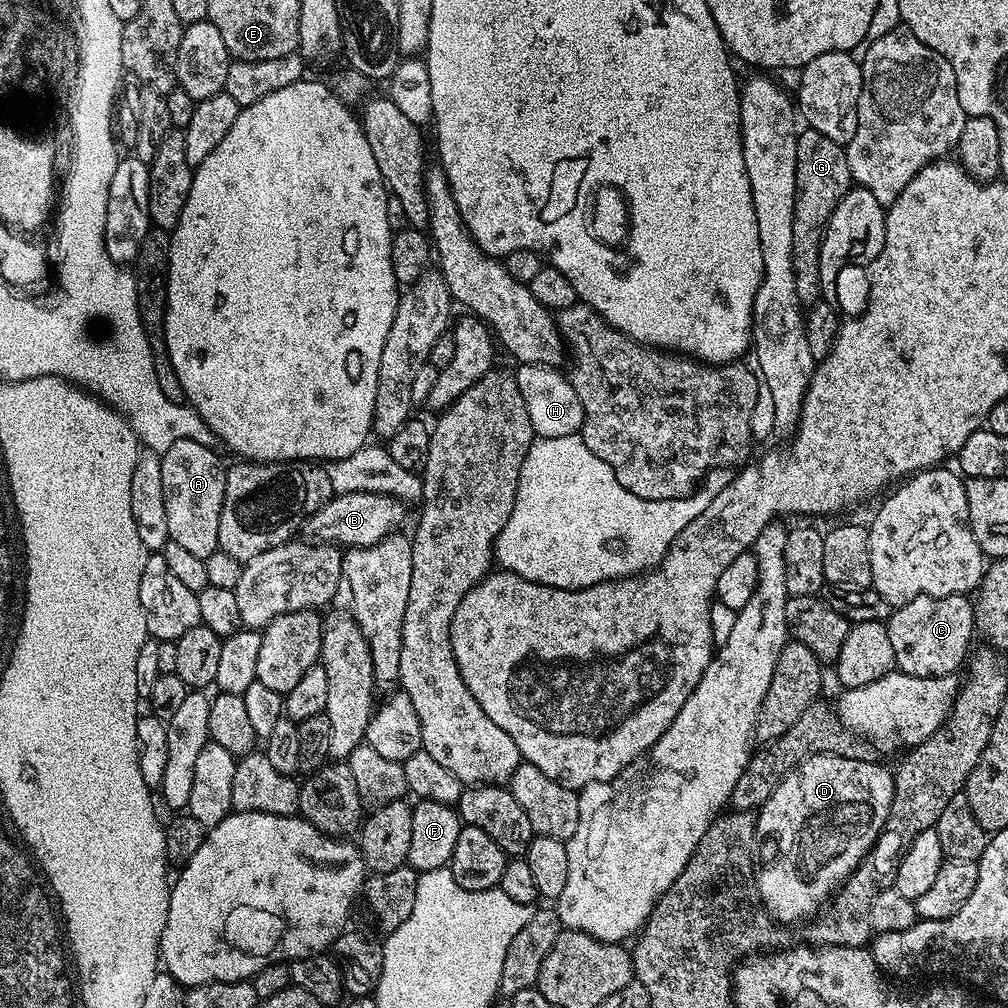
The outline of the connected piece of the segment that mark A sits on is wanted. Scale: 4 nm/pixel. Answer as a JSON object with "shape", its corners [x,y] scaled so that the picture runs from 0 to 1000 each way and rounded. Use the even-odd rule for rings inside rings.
{"shape":[[[173,438],[169,446],[165,446],[159,453],[161,458],[161,490],[165,494],[165,522],[167,523],[167,534],[177,538],[177,542],[183,543],[188,550],[195,554],[204,555],[217,545],[216,518],[220,514],[220,498],[224,486],[224,460],[214,453],[213,443],[205,444],[200,438]]]}

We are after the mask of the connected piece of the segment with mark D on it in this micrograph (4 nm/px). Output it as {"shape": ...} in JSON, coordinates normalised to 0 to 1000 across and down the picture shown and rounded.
{"shape":[[[815,746],[812,750],[802,750],[796,755],[795,758],[790,759],[790,761],[785,762],[781,768],[776,772],[776,776],[772,776],[772,780],[767,784],[764,788],[764,792],[761,796],[752,803],[752,809],[750,812],[750,827],[753,830],[754,834],[752,837],[752,860],[749,862],[750,867],[750,878],[752,879],[752,887],[754,888],[754,894],[758,897],[758,902],[765,907],[767,913],[779,918],[779,919],[787,919],[786,917],[790,917],[793,913],[799,913],[799,915],[805,914],[807,910],[811,908],[820,898],[823,890],[832,882],[833,878],[836,877],[839,870],[841,870],[850,859],[853,858],[854,855],[857,853],[857,848],[860,847],[861,844],[865,842],[867,839],[867,835],[871,831],[871,827],[877,821],[877,816],[879,815],[879,812],[883,808],[883,796],[887,792],[887,770],[884,765],[881,766],[879,763],[876,762],[873,758],[868,758],[865,754],[853,754],[857,752],[850,752],[848,749],[845,748],[826,748],[824,746]]]}

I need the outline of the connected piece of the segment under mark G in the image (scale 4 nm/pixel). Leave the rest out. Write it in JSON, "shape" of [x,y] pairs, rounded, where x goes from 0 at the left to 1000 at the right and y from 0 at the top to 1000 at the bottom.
{"shape":[[[799,126],[791,134],[792,165],[790,166],[790,195],[788,196],[788,284],[795,303],[805,304],[814,297],[813,292],[813,241],[817,225],[821,223],[827,204],[835,197],[847,180],[841,164],[838,144],[812,133],[812,129]]]}

